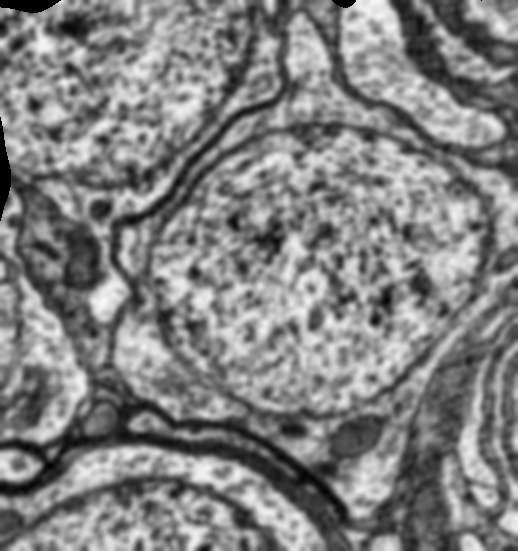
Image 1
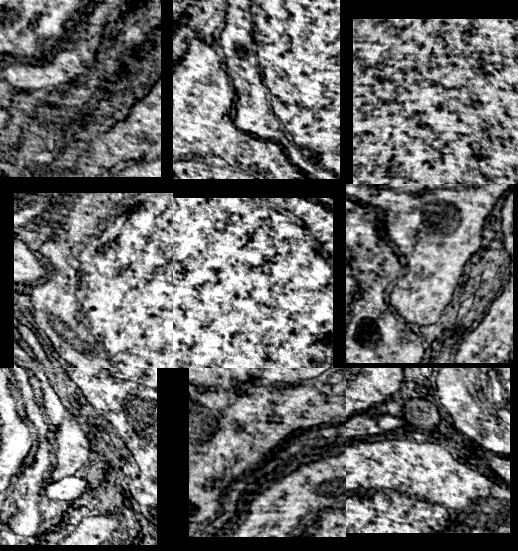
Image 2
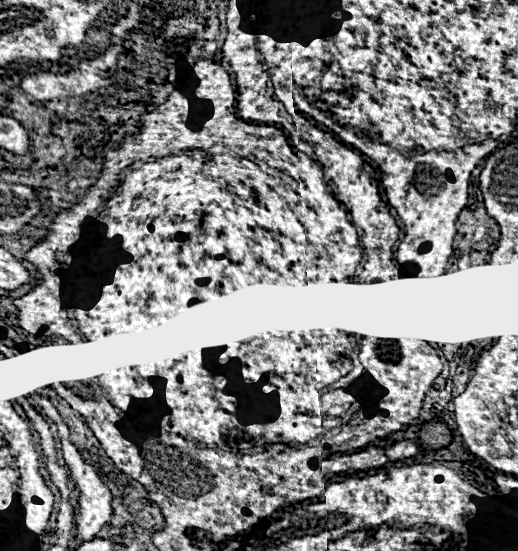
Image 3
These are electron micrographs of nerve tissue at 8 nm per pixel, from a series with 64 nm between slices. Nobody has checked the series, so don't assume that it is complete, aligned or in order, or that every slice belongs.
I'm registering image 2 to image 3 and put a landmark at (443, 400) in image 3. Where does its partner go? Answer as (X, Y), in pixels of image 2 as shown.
(426, 376)

